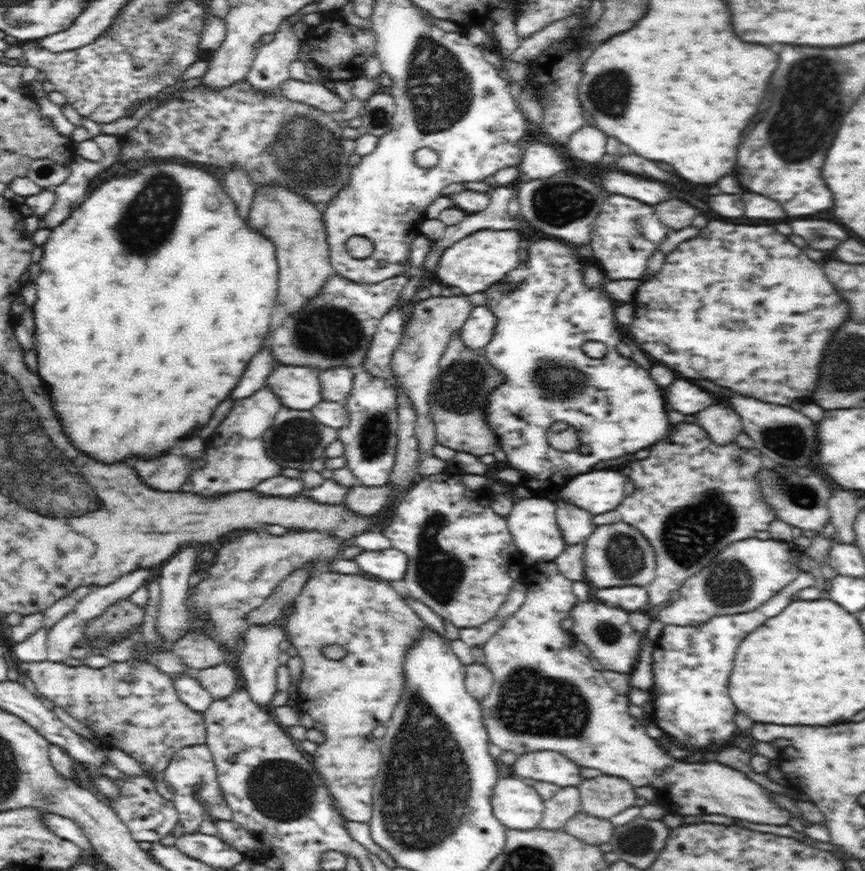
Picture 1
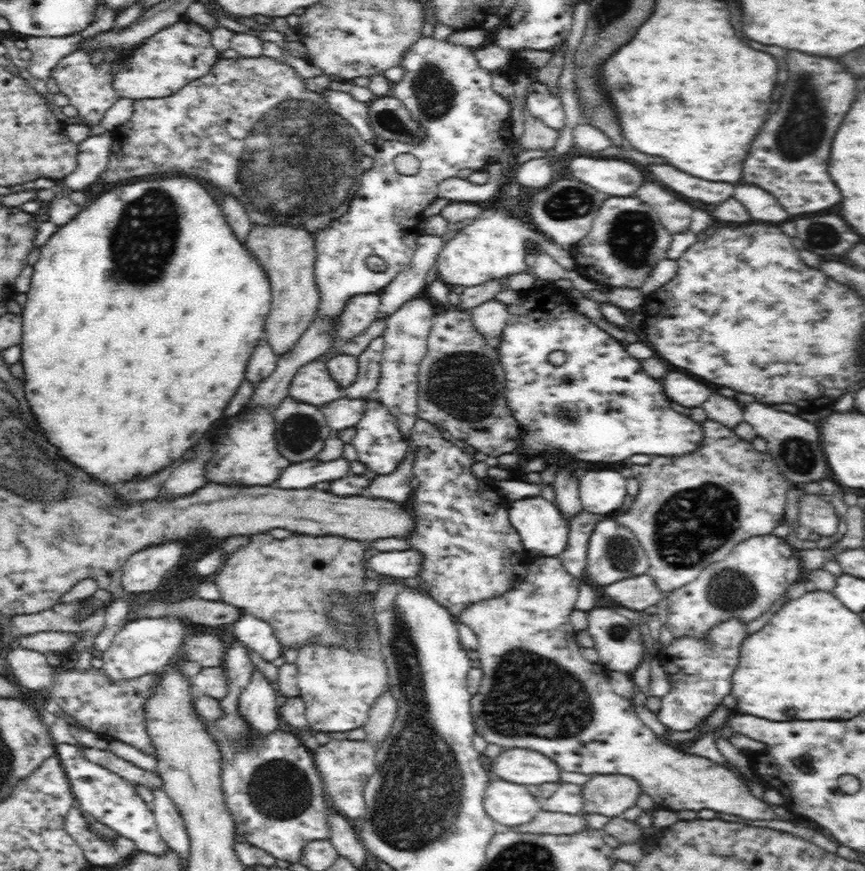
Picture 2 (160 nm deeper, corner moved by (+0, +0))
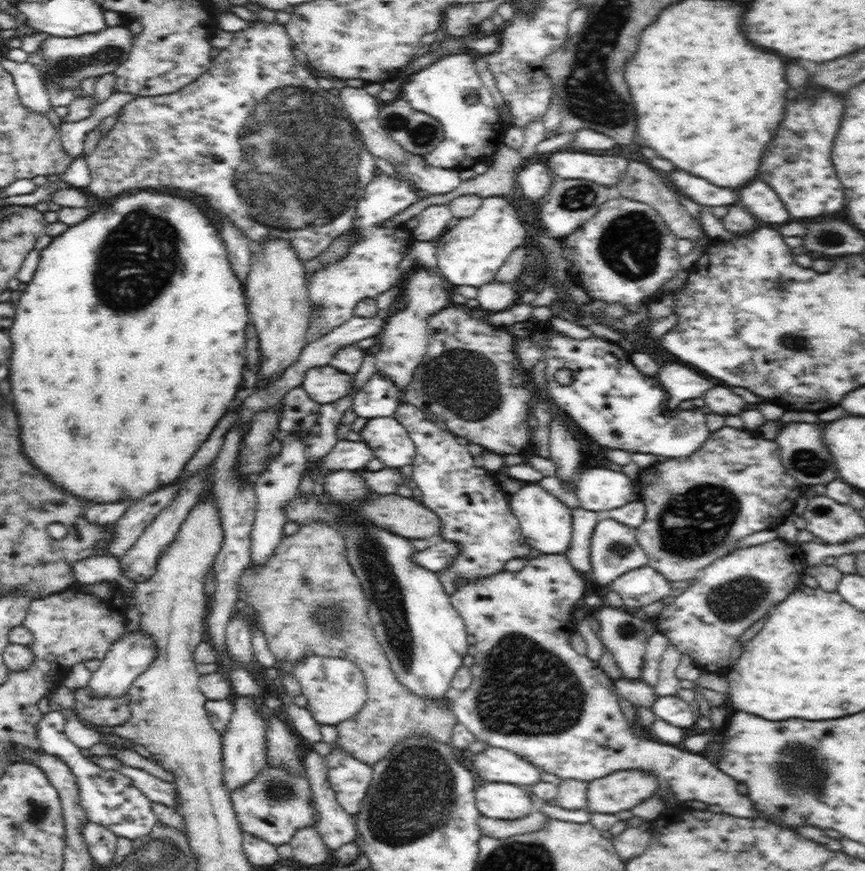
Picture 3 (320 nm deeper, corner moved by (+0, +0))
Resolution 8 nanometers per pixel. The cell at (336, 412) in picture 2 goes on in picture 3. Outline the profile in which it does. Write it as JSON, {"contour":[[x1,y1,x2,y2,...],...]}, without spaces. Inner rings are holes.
{"contour":[[374,373,364,388,353,396,351,408,359,417,367,419,378,416,393,416,400,405,400,393,396,385,380,373]]}

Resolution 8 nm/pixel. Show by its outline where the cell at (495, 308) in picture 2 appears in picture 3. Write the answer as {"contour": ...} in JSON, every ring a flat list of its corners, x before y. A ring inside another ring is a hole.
{"contour":[[490,281,477,287,478,309,491,313,500,312,513,307,518,296,514,286,502,281]]}

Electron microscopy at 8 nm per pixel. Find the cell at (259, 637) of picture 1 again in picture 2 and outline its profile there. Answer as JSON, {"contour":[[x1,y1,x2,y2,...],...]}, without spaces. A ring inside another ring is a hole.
{"contour":[[257,667,252,672,250,684,240,693,239,710,248,720,252,731,268,734,279,730,276,690,272,683,260,673]]}

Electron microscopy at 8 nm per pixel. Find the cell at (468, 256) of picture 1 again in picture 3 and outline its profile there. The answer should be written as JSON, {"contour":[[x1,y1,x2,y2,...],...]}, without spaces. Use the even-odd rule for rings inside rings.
{"contour":[[489,196,483,198,476,214,459,219,458,224,448,229,442,236,441,243,437,247,437,267,453,288,458,286,484,286,494,279,496,272,504,264,504,261,510,257,510,254,520,246,525,245,525,239,528,236,527,230,528,228,518,217,518,209,508,197]]}

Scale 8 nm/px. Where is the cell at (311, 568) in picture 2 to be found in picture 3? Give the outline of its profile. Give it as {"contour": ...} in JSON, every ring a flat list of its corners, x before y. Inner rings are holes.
{"contour":[[312,522,309,526,302,526,295,534,282,538,268,562,250,563,242,572,238,579,237,593,238,600,250,605,256,613,257,624,278,662,288,660,294,664,306,656,316,655,330,659,349,659,363,670,367,701,351,721,334,726,338,736,332,746,341,748,364,764,374,764,388,756,388,750,392,750,392,746,409,735,432,734,436,742,452,742,452,730,458,723,450,706,436,705,436,701,424,701,424,697,408,692,396,679,396,673,391,669,390,661,376,638,366,595,351,569,351,563,347,561,344,537,335,527,325,522]]}

